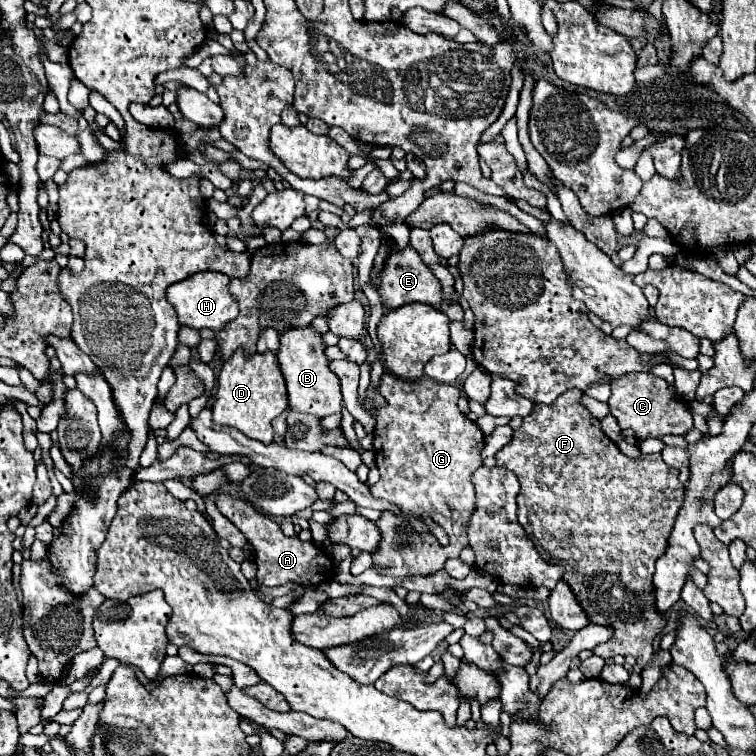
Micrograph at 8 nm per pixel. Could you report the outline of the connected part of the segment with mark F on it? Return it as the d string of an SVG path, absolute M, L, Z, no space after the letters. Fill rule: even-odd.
M573 388L549 406L535 404L533 412L523 418L521 428L513 432L513 440L519 442L513 444L511 440L497 452L497 466L513 470L521 482L517 496L519 524L533 540L541 558L563 566L563 580L573 590L589 621L613 630L613 636L605 644L595 646L593 653L605 660L615 654L633 656L637 664L645 668L653 658L653 640L667 624L667 618L655 606L655 560L665 552L669 532L683 504L685 488L679 482L679 470L667 466L661 454L649 454L637 460L621 454L603 434L599 420L579 404L581 396L581 390Z

